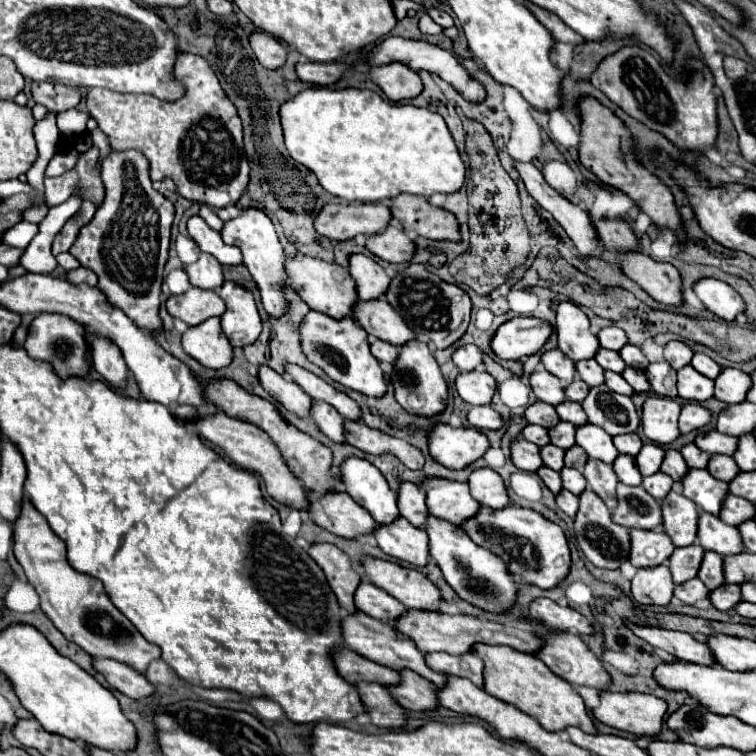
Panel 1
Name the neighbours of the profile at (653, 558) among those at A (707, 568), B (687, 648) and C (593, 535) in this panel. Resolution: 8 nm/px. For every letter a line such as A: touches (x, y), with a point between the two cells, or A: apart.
A: apart
B: apart
C: touches (630, 544)

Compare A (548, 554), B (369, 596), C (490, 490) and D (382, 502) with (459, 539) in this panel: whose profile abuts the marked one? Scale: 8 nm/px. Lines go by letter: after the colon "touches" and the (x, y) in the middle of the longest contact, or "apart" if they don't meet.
A: touches (491, 551)
B: apart
C: apart
D: apart

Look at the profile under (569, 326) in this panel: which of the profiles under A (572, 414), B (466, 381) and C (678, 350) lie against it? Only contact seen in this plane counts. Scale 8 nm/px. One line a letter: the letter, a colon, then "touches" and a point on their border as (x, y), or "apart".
A: apart
B: apart
C: apart

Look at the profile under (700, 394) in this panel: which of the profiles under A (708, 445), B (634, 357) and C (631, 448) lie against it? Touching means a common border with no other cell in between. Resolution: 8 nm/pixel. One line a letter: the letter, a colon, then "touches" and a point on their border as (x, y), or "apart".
A: apart
B: apart
C: apart

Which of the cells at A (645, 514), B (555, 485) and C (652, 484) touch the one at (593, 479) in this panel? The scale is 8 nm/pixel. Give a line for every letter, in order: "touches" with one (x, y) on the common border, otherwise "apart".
A: touches (616, 496)
B: apart
C: apart

